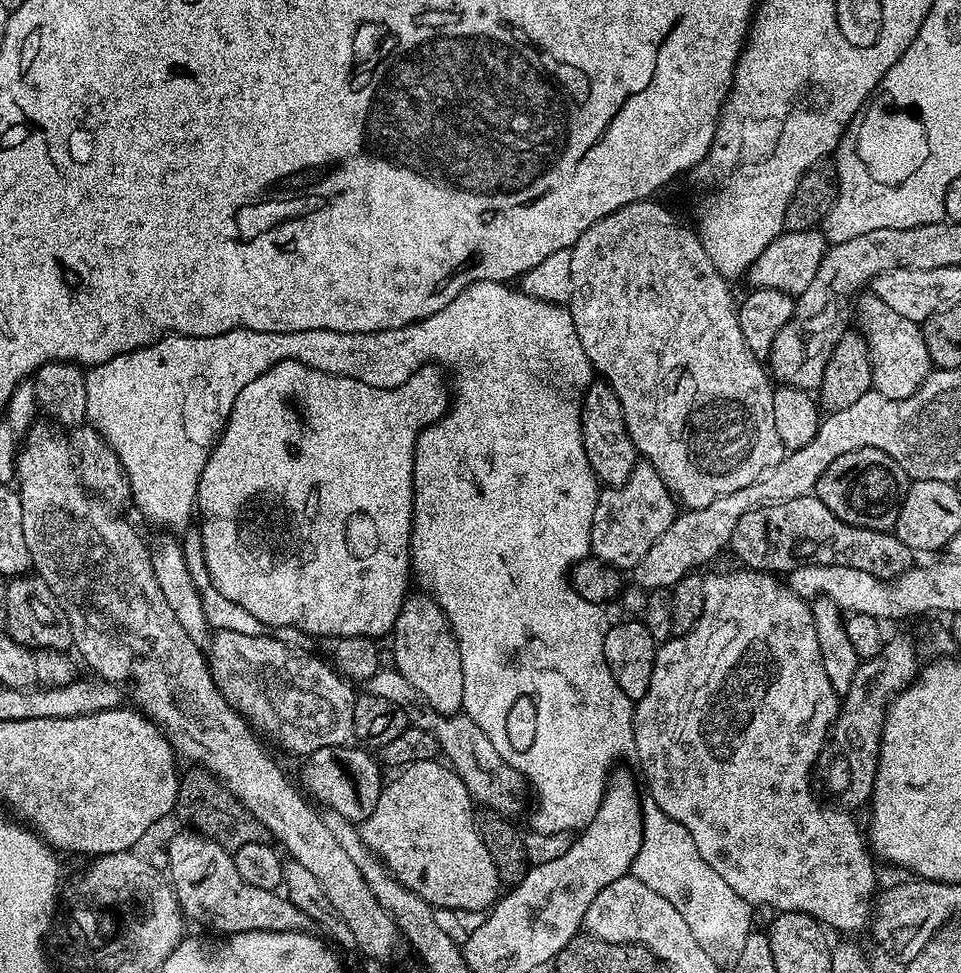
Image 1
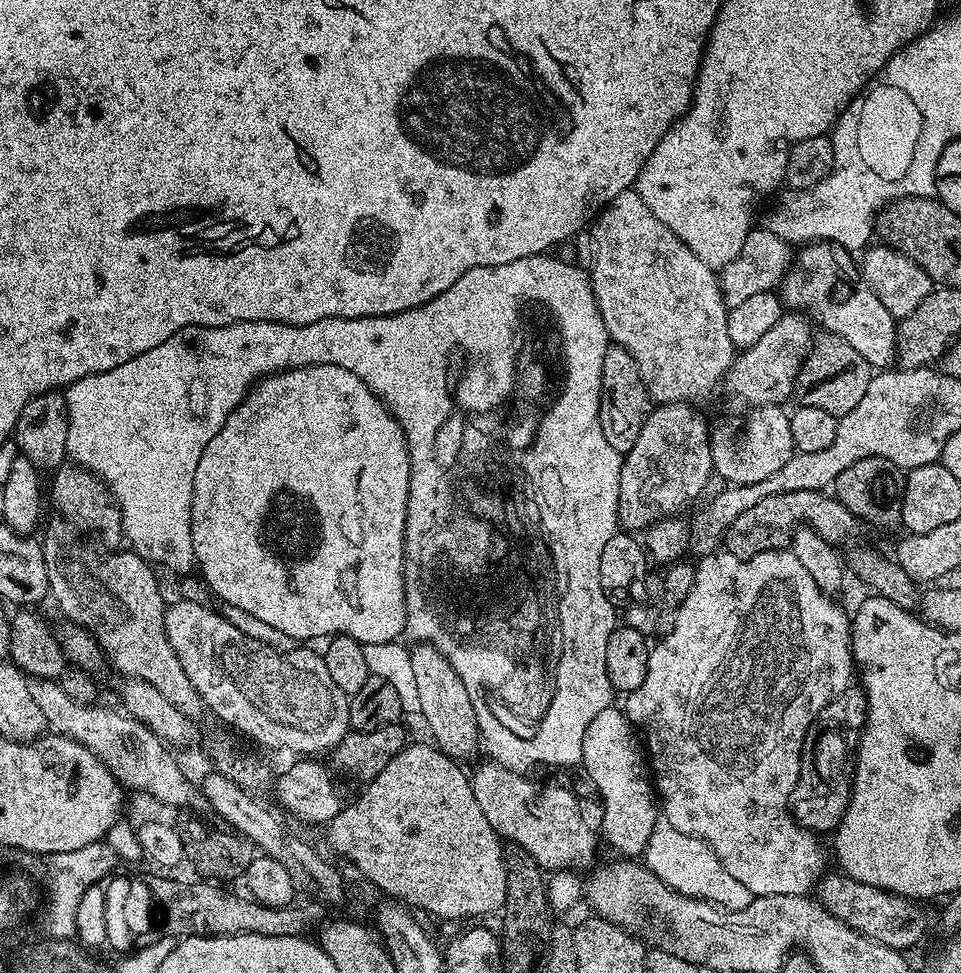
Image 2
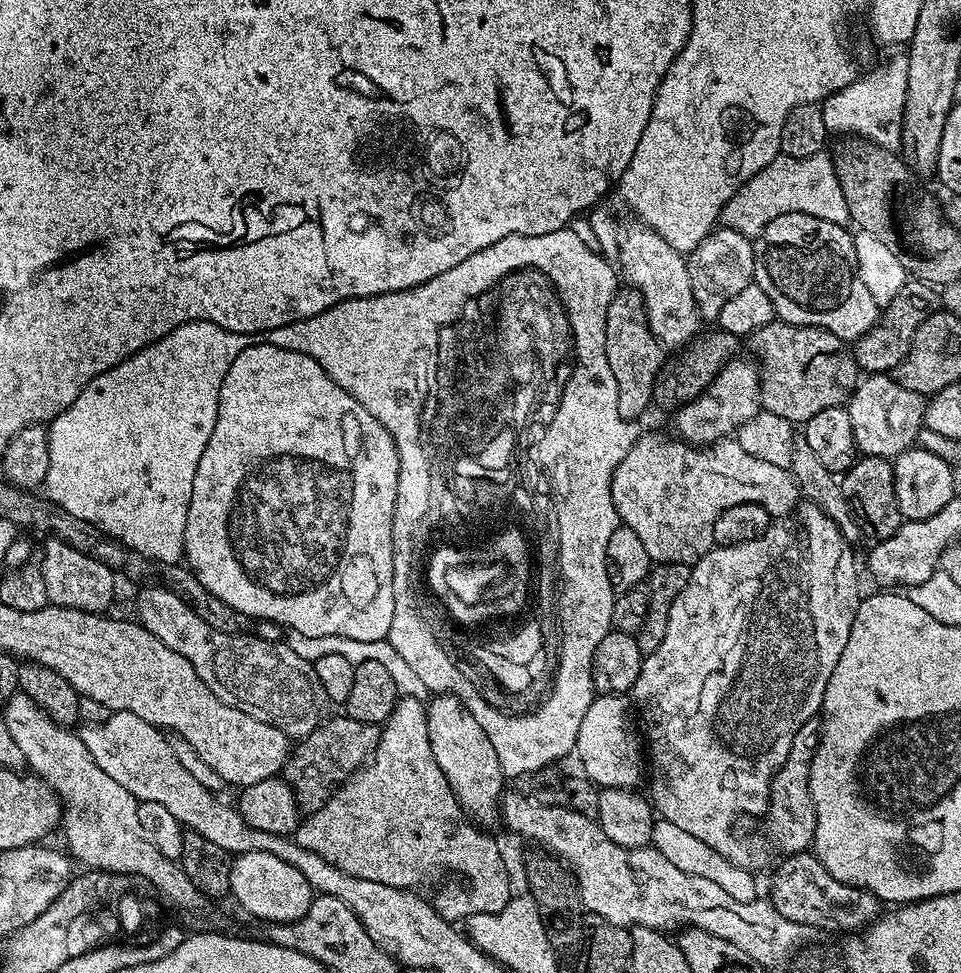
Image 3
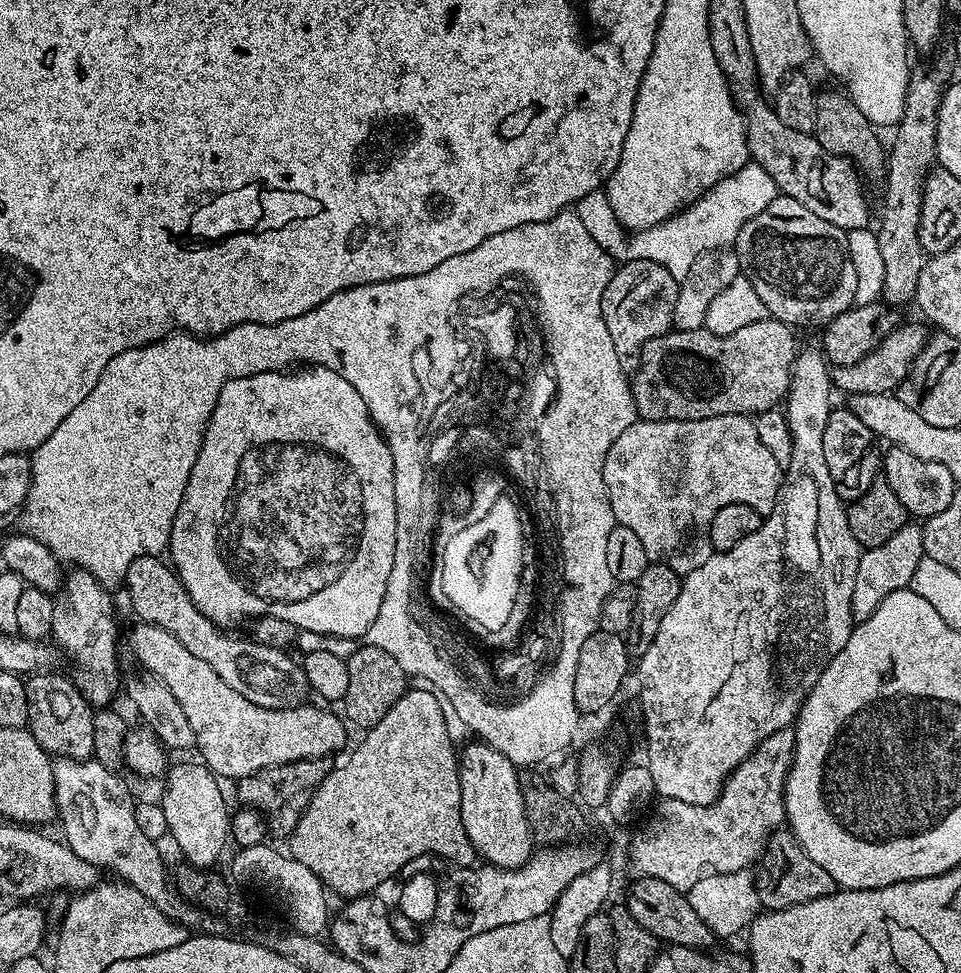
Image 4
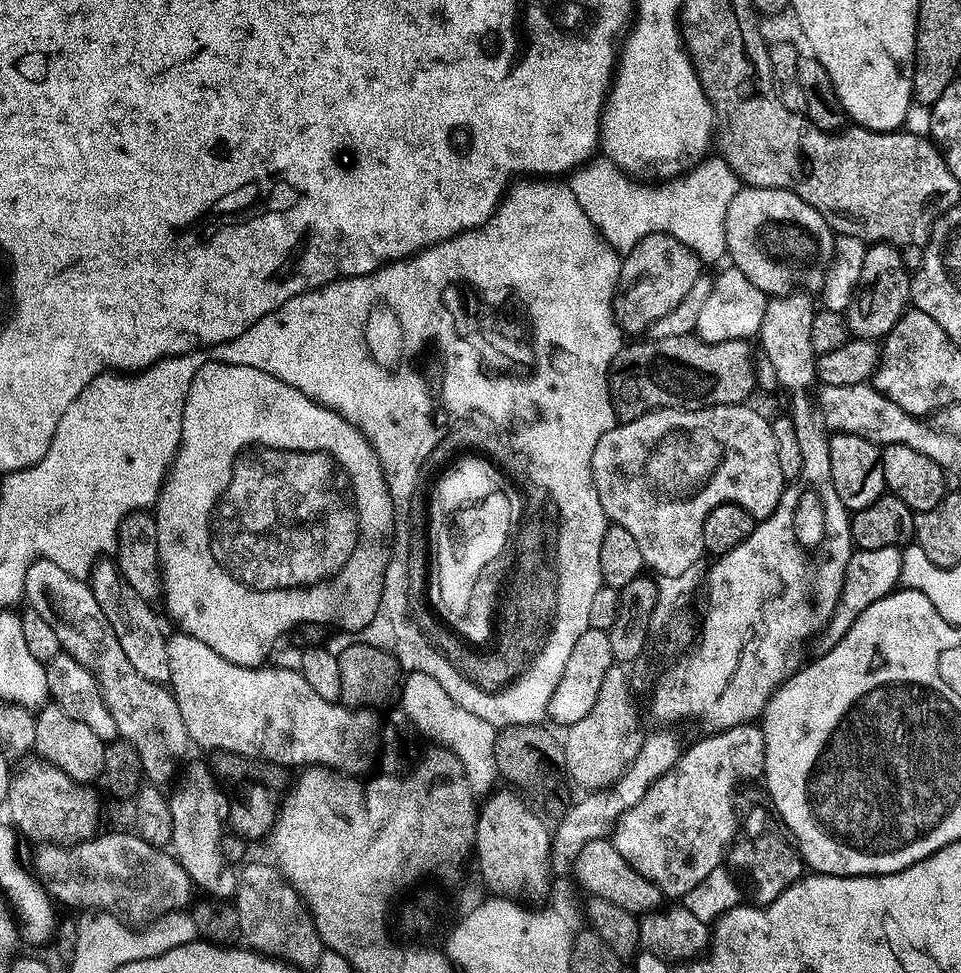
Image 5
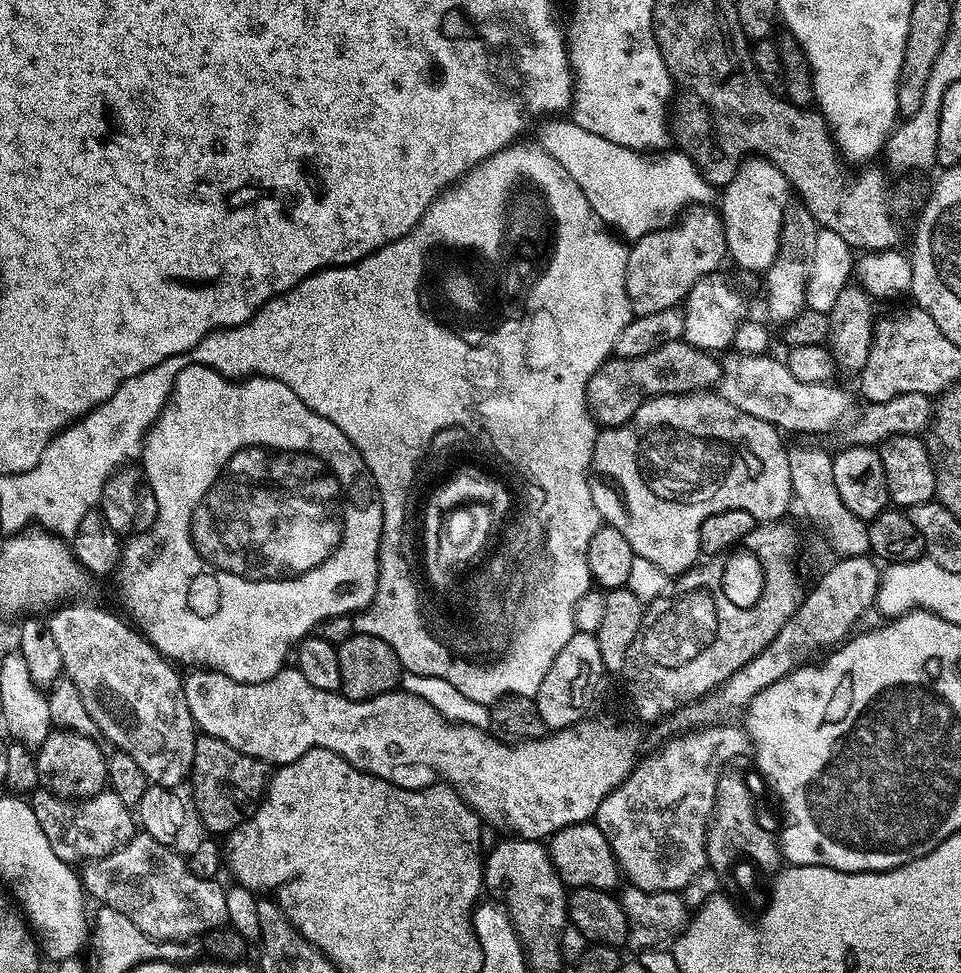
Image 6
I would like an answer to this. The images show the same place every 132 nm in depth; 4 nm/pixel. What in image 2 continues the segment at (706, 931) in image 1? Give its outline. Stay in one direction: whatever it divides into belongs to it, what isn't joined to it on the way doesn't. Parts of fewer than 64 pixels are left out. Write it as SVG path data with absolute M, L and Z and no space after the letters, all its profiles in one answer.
M663 818L657 821L648 847L642 853L642 860L665 886L694 900L706 900L721 909L737 912L750 906L754 898L750 890L746 890L746 886L742 886L742 882L738 882L738 878L734 878L726 866L722 866L718 854L714 854L707 842L690 834L682 834L682 830L674 830L674 826Z

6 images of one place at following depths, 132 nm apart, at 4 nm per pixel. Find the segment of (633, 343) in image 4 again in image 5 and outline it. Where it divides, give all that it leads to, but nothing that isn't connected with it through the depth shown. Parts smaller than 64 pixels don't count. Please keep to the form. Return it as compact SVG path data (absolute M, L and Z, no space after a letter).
M651 232L642 238L623 257L620 265L620 277L616 283L616 292L612 296L612 312L616 316L616 324L621 333L647 333L650 325L658 322L662 314L670 314L690 286L702 274L702 264L686 245L678 242L666 232Z

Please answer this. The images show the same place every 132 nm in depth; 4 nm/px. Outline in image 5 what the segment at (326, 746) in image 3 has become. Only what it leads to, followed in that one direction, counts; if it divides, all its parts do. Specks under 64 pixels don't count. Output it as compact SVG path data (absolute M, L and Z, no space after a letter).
M218 752L211 758L212 773L216 776L228 802L226 820L231 831L249 842L260 840L263 836L265 839L275 827L280 808L283 807L285 797L290 792L289 769L283 764L271 764L268 760L236 756L233 752Z

